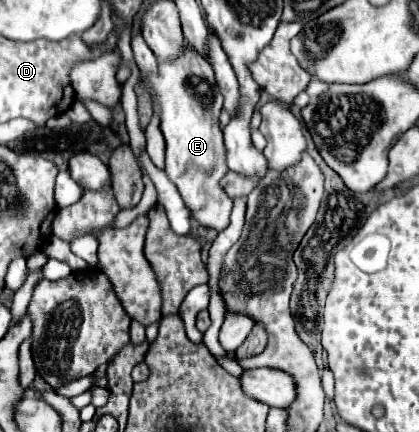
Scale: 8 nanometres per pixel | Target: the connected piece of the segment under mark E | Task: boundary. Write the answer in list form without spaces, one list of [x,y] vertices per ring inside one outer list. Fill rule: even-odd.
[[[184,46],[184,52],[182,52],[180,58],[168,60],[168,62],[158,62],[158,72],[156,74],[138,72],[138,78],[140,78],[140,84],[144,86],[144,90],[150,94],[154,110],[160,116],[160,130],[162,130],[164,140],[166,140],[166,174],[168,174],[168,178],[176,184],[184,204],[188,206],[192,216],[202,226],[214,228],[218,232],[224,230],[230,222],[232,200],[224,194],[224,190],[218,184],[220,178],[228,172],[228,166],[226,166],[226,148],[224,148],[224,142],[222,142],[222,130],[218,126],[218,116],[220,116],[220,110],[222,110],[222,94],[218,94],[218,84],[216,84],[212,66],[206,64],[206,60],[202,56],[198,56],[194,50]],[[194,78],[208,82],[210,92],[212,92],[210,94],[212,98],[210,104],[206,104],[204,96],[200,96],[196,92],[196,88],[192,86]]]

